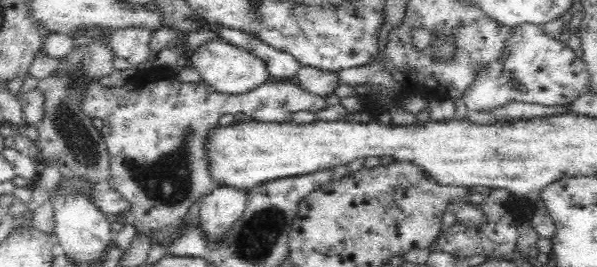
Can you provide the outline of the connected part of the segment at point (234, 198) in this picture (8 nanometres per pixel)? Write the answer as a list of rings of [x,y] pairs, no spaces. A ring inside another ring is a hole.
[[[219,184],[202,197],[199,220],[209,240],[220,239],[243,214],[249,190]]]

